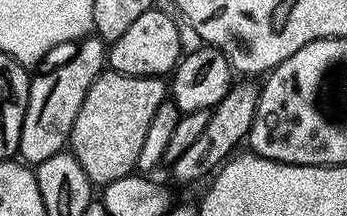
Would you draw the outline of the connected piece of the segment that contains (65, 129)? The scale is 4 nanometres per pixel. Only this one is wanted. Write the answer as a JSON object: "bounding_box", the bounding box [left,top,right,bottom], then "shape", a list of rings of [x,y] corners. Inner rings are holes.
{"bounding_box":[19,37,107,165],"shape":[[[86,37],[76,44],[77,52],[66,63],[45,71],[42,75],[34,74],[29,84],[29,100],[27,113],[23,117],[23,133],[19,141],[19,155],[26,164],[39,165],[47,161],[55,153],[66,150],[69,134],[75,125],[75,117],[79,117],[79,109],[83,105],[83,97],[87,97],[87,89],[95,82],[107,67],[107,44],[96,37]]]}

